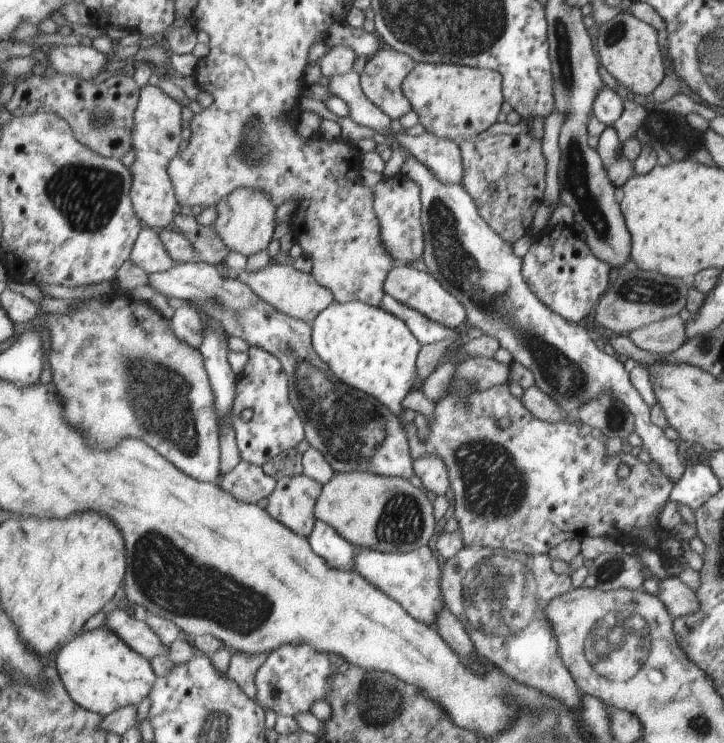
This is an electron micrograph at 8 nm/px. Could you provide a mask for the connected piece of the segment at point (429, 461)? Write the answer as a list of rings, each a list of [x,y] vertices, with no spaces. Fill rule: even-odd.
[[[432,452],[417,457],[414,462],[415,479],[427,491],[437,497],[445,494],[449,488],[447,469],[443,461]]]

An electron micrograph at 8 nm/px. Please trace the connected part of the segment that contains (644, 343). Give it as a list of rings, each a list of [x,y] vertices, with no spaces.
[[[678,314],[636,328],[626,335],[637,348],[666,355],[677,350],[686,338],[684,322]]]

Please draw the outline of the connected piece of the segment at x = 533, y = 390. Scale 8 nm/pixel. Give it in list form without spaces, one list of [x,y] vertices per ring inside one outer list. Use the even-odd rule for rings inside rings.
[[[535,385],[522,389],[520,399],[522,404],[534,417],[542,421],[557,422],[561,419],[569,419],[570,421],[577,420],[574,415],[567,415],[563,409],[549,397],[542,389],[537,388]]]

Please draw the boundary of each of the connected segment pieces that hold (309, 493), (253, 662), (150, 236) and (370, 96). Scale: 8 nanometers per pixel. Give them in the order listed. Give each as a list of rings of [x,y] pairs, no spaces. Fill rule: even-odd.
[[[304,472],[278,479],[267,509],[275,520],[308,537],[316,526],[316,504],[324,485]]]
[[[234,652],[231,657],[226,676],[237,682],[241,690],[254,701],[258,700],[256,685],[257,671],[263,666],[268,655],[248,655],[247,653]]]
[[[145,226],[141,231],[140,238],[132,248],[130,259],[149,275],[171,270],[177,264],[165,248],[159,230],[149,226]]]
[[[379,49],[366,59],[363,70],[358,75],[360,89],[365,98],[379,108],[390,120],[397,120],[411,110],[409,101],[403,96],[400,86],[414,64],[414,60],[405,53],[393,49],[386,51]]]

